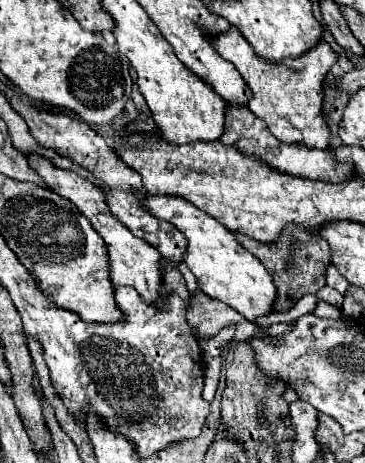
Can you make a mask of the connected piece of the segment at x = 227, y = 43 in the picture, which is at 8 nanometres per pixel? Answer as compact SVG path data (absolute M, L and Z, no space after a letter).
M230 25L230 29L224 33L208 35L208 41L224 59L234 63L234 67L240 71L246 85L252 89L252 97L246 103L248 109L268 125L270 133L274 133L278 141L304 143L316 149L324 149L330 145L330 131L322 119L322 81L340 57L330 47L330 43L320 39L310 51L302 53L298 59L270 63L254 55L254 49L246 43L246 37L234 25Z

